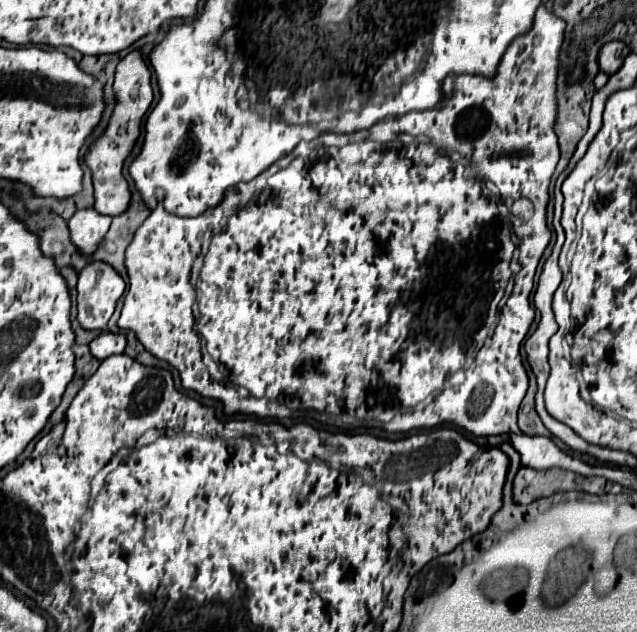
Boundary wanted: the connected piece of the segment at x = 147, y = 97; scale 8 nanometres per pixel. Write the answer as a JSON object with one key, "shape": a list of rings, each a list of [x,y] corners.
{"shape":[[[132,50],[128,56],[124,56],[120,60],[120,64],[116,68],[114,90],[118,96],[118,104],[110,118],[110,124],[108,124],[106,132],[98,140],[94,140],[94,144],[90,146],[90,150],[86,154],[86,164],[90,166],[92,176],[94,176],[94,196],[96,196],[94,210],[100,214],[112,216],[112,218],[120,216],[120,212],[128,210],[132,194],[128,190],[128,182],[122,176],[122,166],[140,136],[142,118],[154,100],[154,92],[150,86],[150,70],[144,62],[140,50]]]}

